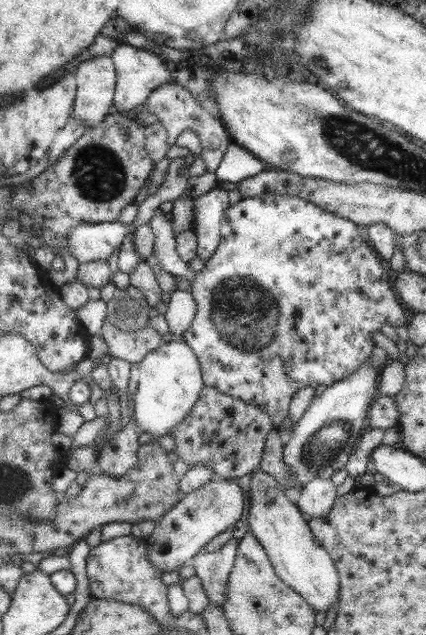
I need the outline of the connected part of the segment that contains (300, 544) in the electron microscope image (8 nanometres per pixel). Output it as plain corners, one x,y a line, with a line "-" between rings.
256,471
249,484
249,532
265,548
265,555
274,565
278,577
295,590
315,611
325,613
335,605
338,608
340,575
330,553
315,539
309,520
283,494
282,487
273,475
265,471

